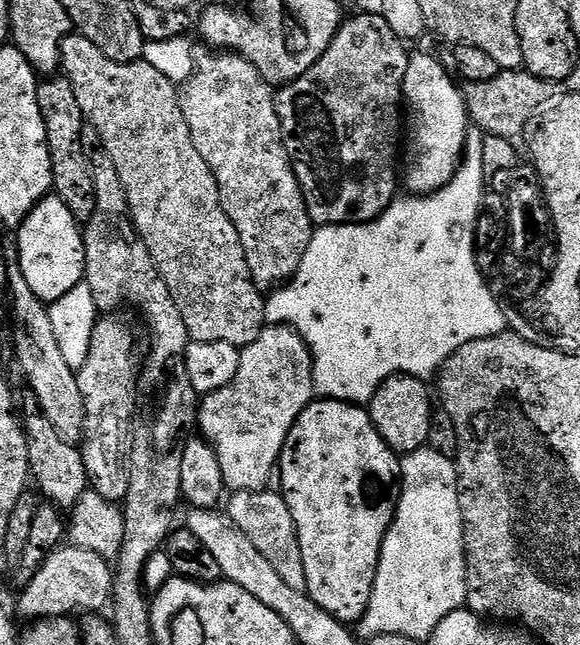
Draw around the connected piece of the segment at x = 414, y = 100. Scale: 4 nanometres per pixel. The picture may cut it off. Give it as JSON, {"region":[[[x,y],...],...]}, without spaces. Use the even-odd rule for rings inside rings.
{"region":[[[428,52],[409,55],[404,98],[411,115],[416,115],[417,152],[408,168],[409,189],[416,194],[436,192],[452,181],[463,161],[470,139],[468,104],[451,74]]]}

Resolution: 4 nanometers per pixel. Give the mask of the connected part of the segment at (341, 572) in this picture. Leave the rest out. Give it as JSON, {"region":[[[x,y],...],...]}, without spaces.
{"region":[[[316,398],[313,399],[312,403],[308,405],[306,410],[302,410],[300,417],[294,422],[292,427],[292,433],[288,435],[288,443],[284,445],[284,454],[280,458],[280,463],[278,465],[278,480],[284,483],[284,488],[282,487],[282,495],[285,500],[287,500],[290,510],[294,514],[294,522],[296,523],[296,532],[300,535],[300,560],[302,565],[304,564],[304,576],[308,579],[308,585],[306,585],[306,591],[309,596],[312,597],[312,600],[318,605],[322,606],[322,610],[326,610],[334,618],[345,622],[359,622],[367,612],[368,607],[370,606],[370,600],[372,598],[372,591],[374,590],[374,584],[376,582],[376,575],[380,569],[380,552],[384,549],[384,535],[388,533],[388,529],[392,526],[392,520],[396,516],[396,507],[400,504],[400,489],[402,487],[402,460],[398,455],[395,448],[388,443],[383,432],[380,431],[371,411],[367,407],[359,408],[359,403],[349,402],[347,400],[333,400],[331,398]]]}

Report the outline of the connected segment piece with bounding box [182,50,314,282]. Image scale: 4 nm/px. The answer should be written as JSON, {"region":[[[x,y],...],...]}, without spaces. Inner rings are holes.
{"region":[[[212,50],[209,56],[201,55],[196,61],[196,70],[192,77],[186,81],[186,87],[182,92],[182,103],[184,105],[184,113],[188,115],[188,124],[196,138],[196,145],[200,148],[200,153],[208,159],[208,165],[216,174],[216,180],[220,183],[222,195],[224,198],[224,206],[228,209],[228,216],[236,224],[237,230],[240,232],[240,237],[243,238],[245,245],[250,249],[251,255],[254,257],[255,263],[269,276],[272,280],[280,280],[276,282],[287,282],[295,276],[296,271],[300,269],[300,263],[304,261],[308,255],[309,248],[312,247],[312,233],[314,231],[314,216],[310,211],[310,204],[304,201],[304,192],[300,189],[300,180],[296,177],[296,168],[292,165],[292,156],[288,153],[288,148],[284,145],[284,124],[280,105],[278,103],[278,92],[274,87],[273,81],[257,64],[253,64],[251,59],[244,54],[228,54],[232,56],[223,56],[223,51]]]}

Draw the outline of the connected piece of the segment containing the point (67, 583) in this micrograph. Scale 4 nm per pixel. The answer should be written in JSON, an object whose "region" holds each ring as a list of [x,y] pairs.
{"region":[[[61,546],[49,554],[38,574],[19,593],[20,612],[25,621],[31,622],[46,616],[76,614],[79,608],[100,608],[111,601],[113,579],[109,561],[94,549]]]}

